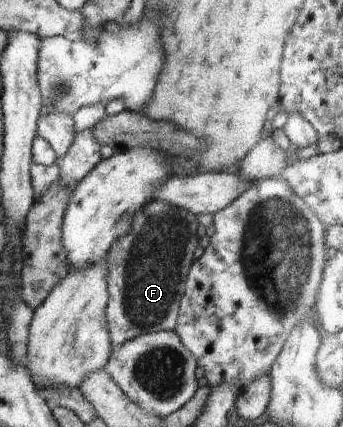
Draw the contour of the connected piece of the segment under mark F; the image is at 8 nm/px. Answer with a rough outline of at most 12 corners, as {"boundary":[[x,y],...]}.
{"boundary":[[152,199],[106,257],[112,350],[175,329],[196,216]]}

